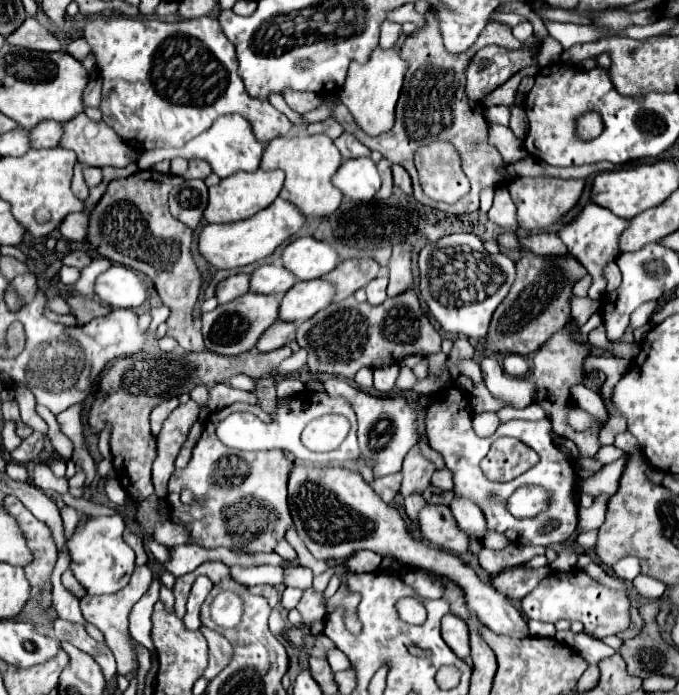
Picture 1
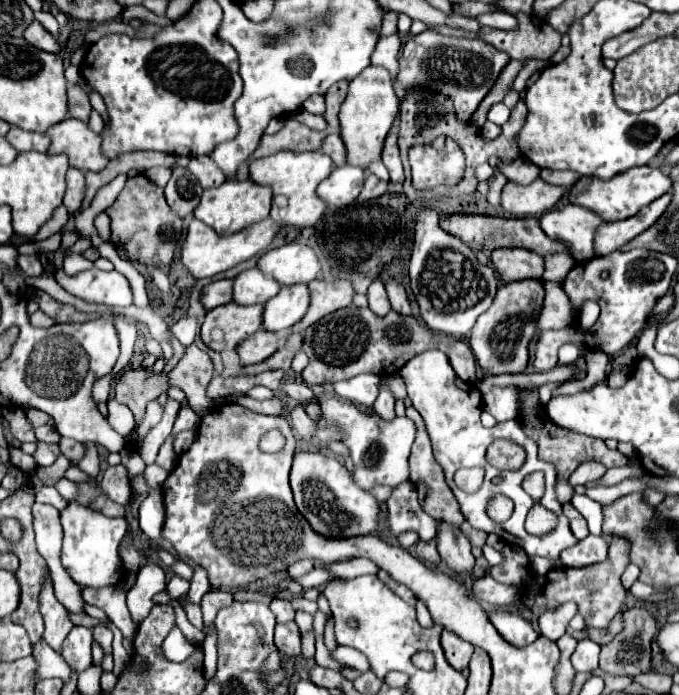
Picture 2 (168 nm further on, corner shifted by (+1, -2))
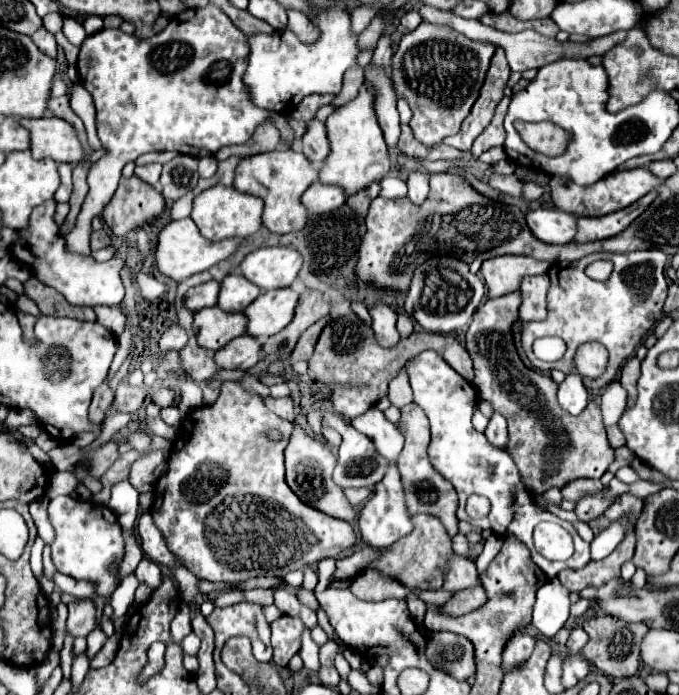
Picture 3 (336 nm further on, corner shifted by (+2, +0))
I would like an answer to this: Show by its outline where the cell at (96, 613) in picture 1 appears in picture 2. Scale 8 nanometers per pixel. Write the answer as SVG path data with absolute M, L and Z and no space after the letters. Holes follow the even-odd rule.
M96 626L92 630L94 630L94 640L104 648L104 652L112 652L112 632L102 626Z

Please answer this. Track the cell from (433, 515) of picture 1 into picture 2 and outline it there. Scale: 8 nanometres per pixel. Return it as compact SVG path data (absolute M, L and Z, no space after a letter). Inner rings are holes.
M442 524L438 532L438 552L444 564L456 574L456 578L472 572L474 556L470 552L470 542L460 532L460 528L452 524Z

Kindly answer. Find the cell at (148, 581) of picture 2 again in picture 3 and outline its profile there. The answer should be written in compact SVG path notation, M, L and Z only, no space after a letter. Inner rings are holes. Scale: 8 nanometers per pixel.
M143 558L143 560L139 562L139 566L137 566L137 570L135 570L135 576L137 576L137 580L139 580L141 584L149 586L151 590L157 590L159 584L161 584L161 580L163 580L161 568L159 568L153 560L149 560L149 558Z

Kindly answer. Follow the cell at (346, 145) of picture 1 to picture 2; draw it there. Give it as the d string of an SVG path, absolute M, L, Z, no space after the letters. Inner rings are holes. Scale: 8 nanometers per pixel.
M332 132L332 134L328 134L322 140L320 152L328 154L332 158L332 162L334 162L336 168L340 168L340 166L346 164L346 148L344 148L344 142L340 140L340 134L338 132Z

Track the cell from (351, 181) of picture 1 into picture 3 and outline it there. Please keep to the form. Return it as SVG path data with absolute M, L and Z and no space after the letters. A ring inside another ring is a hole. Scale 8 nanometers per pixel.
M321 182L311 184L301 196L303 206L310 214L329 214L345 204L345 190L339 186L327 186Z

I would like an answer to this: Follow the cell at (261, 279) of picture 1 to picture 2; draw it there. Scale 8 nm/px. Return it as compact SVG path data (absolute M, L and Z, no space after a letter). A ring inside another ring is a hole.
M258 268L240 272L232 284L232 298L242 306L264 304L266 300L276 296L276 292L280 292L280 284L276 284L276 280L272 280L270 276L258 272Z

